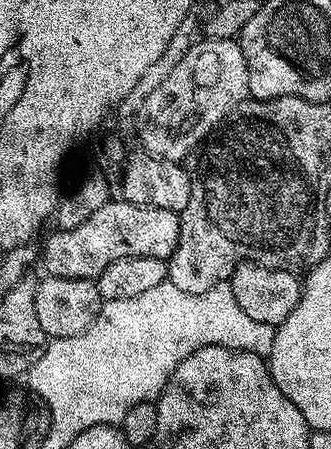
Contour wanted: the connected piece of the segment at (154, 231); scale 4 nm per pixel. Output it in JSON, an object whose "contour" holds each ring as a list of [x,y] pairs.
{"contour":[[[108,199],[85,223],[72,229],[54,230],[55,234],[41,245],[41,265],[52,277],[69,279],[97,279],[109,263],[126,257],[169,258],[181,235],[179,214],[148,205],[134,205],[122,199]]]}

